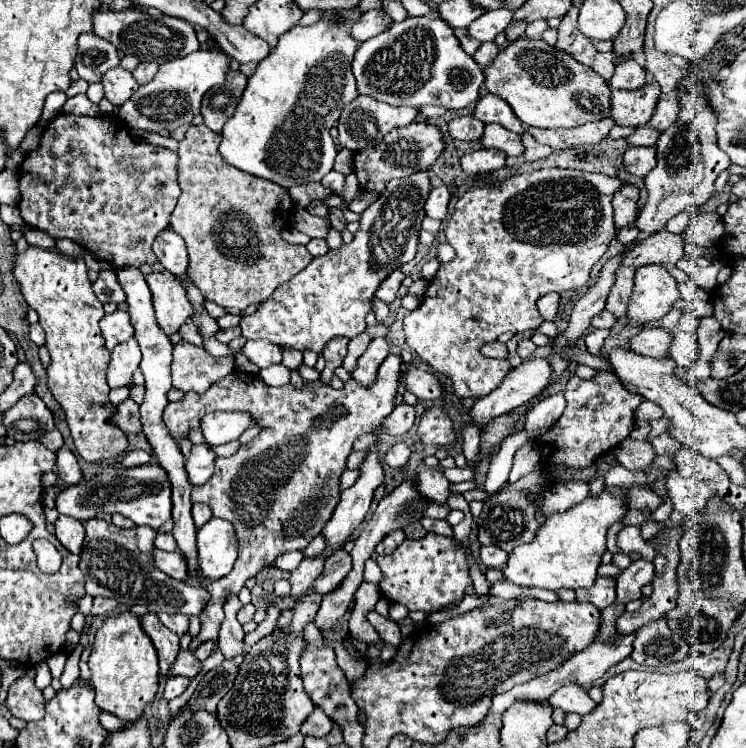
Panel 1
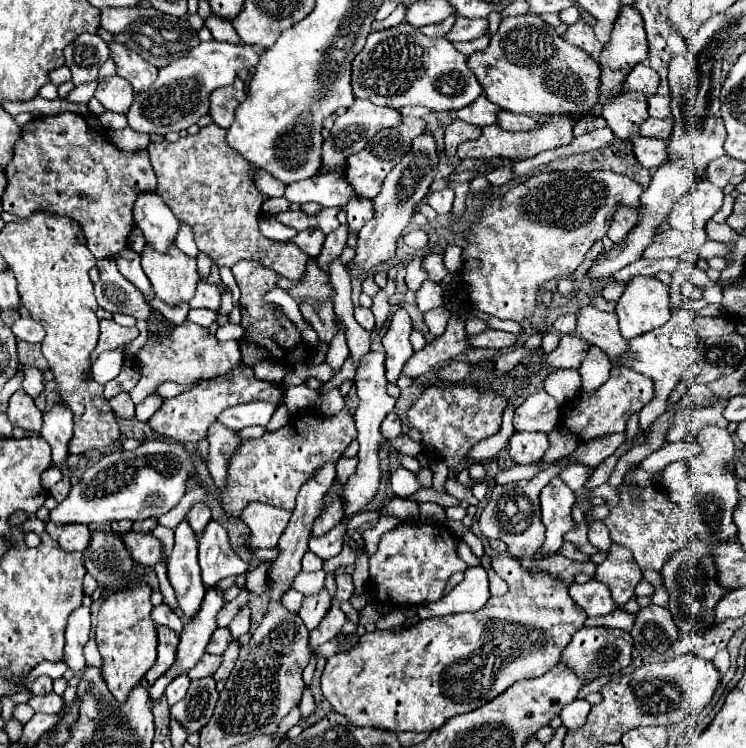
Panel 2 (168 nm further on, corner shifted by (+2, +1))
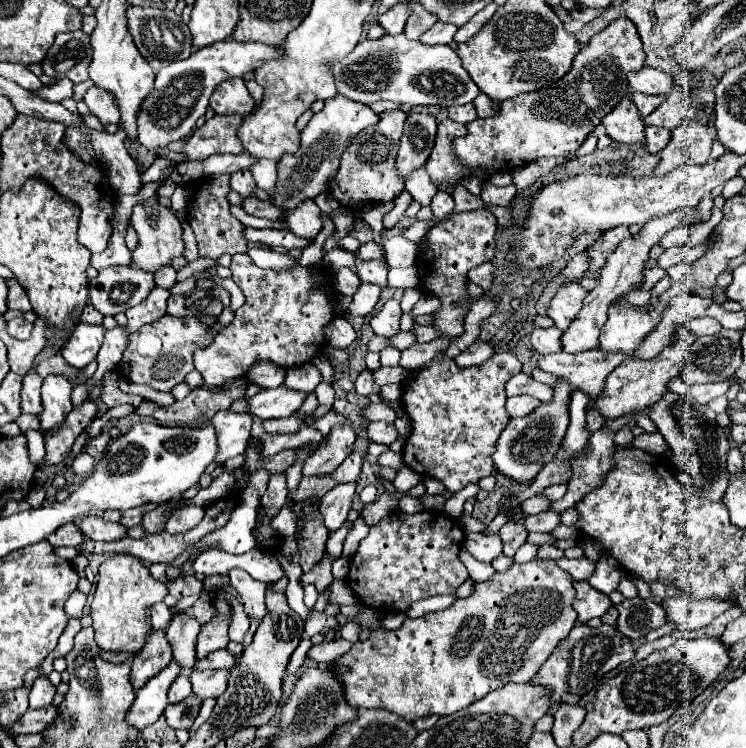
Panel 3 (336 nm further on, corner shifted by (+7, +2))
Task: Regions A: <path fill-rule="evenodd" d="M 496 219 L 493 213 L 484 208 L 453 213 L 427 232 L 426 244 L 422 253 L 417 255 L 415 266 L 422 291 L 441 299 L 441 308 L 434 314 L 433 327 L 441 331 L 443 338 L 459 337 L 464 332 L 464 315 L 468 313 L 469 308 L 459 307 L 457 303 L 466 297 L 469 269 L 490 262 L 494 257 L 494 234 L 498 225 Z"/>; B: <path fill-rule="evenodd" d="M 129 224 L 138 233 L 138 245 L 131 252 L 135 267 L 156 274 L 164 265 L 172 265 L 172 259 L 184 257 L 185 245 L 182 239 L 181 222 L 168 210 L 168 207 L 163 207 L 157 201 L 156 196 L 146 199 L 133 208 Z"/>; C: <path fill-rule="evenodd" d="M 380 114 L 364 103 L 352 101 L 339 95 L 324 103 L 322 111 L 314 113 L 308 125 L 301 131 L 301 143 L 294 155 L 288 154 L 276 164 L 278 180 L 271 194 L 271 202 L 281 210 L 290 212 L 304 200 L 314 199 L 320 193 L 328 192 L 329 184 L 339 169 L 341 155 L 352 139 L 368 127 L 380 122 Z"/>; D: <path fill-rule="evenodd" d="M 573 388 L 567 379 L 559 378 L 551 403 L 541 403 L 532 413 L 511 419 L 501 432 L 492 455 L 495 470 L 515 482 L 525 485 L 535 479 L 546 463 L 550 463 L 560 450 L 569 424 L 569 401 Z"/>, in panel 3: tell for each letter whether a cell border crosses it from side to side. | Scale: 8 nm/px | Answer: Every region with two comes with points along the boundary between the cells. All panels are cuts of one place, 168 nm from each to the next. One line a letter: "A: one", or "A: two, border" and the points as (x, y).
A: one
B: one
C: one
D: one

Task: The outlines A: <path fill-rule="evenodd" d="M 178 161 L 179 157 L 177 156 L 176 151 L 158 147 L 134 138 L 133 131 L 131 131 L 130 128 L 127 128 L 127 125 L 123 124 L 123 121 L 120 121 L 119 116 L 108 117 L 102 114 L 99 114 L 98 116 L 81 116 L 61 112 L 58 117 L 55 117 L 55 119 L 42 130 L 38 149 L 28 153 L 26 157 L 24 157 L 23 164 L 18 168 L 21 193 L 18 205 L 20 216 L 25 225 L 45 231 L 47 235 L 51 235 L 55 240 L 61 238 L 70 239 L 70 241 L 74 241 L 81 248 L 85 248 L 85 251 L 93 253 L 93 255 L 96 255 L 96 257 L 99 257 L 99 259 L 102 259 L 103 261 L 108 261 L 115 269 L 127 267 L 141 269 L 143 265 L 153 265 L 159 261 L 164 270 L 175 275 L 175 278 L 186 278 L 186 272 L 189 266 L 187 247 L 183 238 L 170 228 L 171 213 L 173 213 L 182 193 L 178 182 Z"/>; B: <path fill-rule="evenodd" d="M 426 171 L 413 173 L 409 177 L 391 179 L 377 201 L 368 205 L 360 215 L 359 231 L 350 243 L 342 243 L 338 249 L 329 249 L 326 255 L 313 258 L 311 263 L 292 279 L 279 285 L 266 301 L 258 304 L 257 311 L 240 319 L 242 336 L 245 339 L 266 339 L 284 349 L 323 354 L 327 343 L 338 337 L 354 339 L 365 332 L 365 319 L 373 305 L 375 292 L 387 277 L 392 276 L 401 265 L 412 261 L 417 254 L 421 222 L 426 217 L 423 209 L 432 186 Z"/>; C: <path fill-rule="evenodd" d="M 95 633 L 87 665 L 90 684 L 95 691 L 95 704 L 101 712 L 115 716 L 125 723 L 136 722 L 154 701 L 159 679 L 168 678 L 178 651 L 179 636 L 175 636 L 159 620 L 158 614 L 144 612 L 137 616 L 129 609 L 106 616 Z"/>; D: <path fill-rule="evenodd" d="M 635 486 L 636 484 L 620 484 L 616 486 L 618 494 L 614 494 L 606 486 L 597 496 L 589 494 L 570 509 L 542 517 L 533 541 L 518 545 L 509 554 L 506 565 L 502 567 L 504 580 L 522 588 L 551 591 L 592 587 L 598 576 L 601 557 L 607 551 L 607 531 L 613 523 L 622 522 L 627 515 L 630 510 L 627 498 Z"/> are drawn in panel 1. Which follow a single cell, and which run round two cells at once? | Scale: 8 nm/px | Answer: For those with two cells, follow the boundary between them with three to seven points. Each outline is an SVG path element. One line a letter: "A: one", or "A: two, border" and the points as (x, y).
A: two, border (169, 228), (163, 230), (151, 245), (152, 252), (158, 260)
B: one
C: two, border (139, 616), (140, 627), (150, 639), (156, 653), (160, 677)
D: one

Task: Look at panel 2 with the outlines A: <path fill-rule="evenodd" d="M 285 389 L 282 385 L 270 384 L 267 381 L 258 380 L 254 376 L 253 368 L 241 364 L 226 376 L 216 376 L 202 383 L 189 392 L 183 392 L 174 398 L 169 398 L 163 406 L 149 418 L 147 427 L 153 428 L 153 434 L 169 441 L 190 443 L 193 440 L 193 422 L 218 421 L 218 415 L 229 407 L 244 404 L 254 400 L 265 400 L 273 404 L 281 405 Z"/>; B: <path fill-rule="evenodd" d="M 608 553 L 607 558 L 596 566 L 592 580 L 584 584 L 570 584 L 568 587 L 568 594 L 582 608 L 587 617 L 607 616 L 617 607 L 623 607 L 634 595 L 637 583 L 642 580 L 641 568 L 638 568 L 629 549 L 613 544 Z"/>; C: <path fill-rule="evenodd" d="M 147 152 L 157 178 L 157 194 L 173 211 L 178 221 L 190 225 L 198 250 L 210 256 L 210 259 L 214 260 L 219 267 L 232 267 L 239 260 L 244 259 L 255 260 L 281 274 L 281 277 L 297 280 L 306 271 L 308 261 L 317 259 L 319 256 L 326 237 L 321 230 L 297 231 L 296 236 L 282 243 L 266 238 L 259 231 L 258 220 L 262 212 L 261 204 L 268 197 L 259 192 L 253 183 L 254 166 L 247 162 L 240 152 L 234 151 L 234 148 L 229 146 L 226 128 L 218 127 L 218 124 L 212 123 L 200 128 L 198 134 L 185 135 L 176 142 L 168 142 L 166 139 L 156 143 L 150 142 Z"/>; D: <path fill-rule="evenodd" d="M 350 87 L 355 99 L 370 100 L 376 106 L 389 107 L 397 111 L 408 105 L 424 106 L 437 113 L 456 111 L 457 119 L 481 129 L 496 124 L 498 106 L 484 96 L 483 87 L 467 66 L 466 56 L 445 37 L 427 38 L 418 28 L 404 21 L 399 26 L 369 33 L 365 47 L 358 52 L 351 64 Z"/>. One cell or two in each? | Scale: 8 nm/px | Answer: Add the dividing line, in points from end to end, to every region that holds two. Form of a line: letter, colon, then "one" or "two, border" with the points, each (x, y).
A: one
B: two, border (592, 579), (601, 581), (607, 586), (612, 599), (618, 606)
C: two, border (288, 241), (294, 243), (310, 258)
D: two, border (483, 93), (471, 103), (464, 105), (456, 111)

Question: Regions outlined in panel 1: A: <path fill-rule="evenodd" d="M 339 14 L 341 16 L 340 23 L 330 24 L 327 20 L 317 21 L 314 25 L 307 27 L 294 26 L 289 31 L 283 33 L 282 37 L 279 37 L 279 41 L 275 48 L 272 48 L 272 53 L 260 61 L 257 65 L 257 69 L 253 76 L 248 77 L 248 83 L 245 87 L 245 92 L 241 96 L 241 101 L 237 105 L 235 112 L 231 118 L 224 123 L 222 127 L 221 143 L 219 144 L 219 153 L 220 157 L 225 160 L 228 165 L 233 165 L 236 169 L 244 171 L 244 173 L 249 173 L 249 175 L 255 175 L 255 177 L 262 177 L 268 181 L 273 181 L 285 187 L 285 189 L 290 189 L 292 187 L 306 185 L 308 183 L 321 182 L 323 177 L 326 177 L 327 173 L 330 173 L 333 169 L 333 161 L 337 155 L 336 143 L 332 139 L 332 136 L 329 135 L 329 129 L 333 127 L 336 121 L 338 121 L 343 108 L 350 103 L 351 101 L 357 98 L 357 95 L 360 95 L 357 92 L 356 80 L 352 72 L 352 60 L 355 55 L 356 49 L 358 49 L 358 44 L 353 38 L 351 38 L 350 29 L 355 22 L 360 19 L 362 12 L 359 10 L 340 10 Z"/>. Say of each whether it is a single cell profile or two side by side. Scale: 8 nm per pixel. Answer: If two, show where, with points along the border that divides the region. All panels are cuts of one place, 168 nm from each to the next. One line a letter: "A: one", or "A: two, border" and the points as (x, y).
A: one

